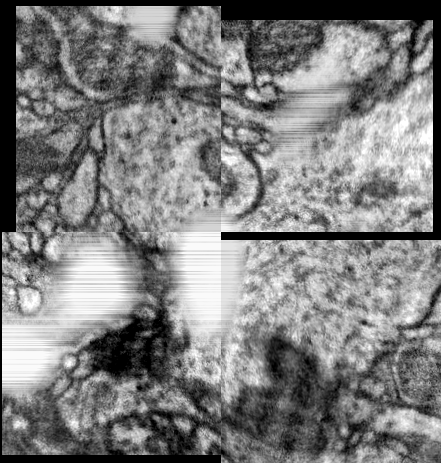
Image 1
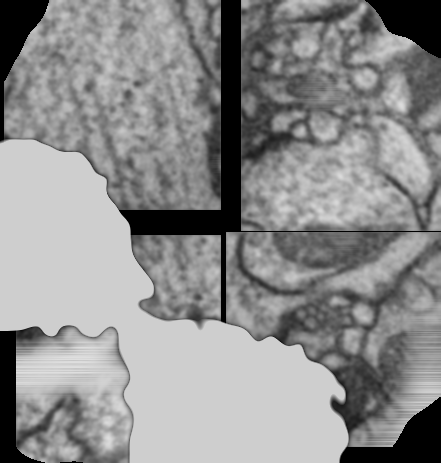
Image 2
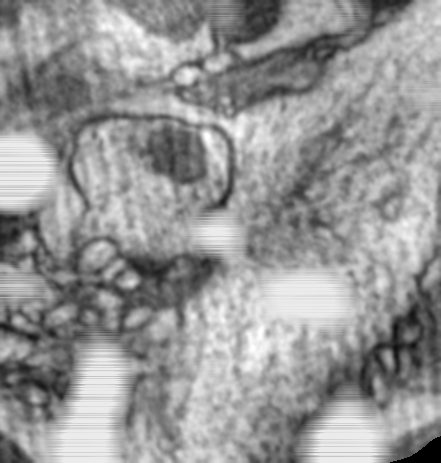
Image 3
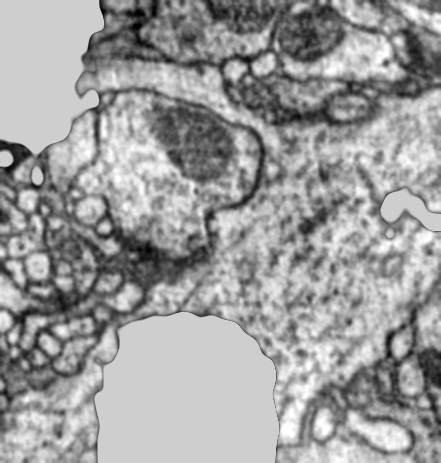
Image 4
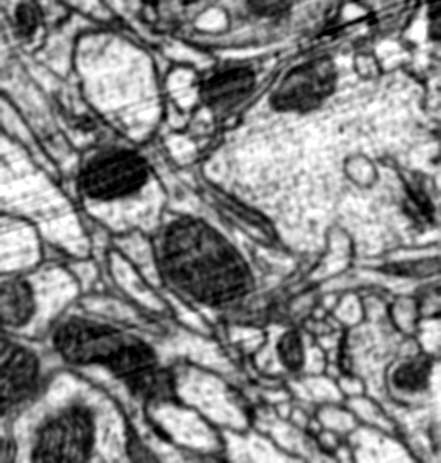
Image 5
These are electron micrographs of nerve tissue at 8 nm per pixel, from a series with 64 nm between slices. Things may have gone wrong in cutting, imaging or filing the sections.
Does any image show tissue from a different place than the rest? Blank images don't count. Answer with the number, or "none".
5

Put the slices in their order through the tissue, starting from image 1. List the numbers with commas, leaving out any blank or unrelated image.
1, 3, 4, 2

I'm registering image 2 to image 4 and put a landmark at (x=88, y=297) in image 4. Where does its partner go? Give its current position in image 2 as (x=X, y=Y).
(x=249, y=78)

